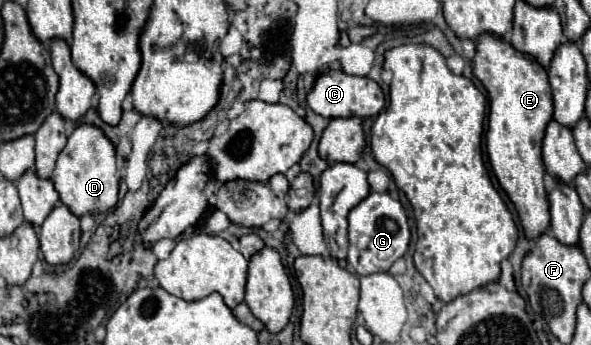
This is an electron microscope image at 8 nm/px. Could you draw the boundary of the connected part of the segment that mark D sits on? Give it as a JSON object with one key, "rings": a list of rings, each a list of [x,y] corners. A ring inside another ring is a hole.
{"rings":[[[90,124],[78,126],[68,138],[66,148],[60,152],[52,184],[60,194],[60,202],[78,218],[94,216],[112,210],[118,202],[118,166],[112,142],[102,134],[100,128]]]}

